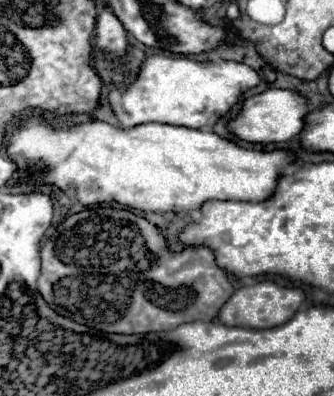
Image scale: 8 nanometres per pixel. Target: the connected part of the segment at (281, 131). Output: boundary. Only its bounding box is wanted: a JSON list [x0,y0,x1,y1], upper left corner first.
[228,89,308,145]

